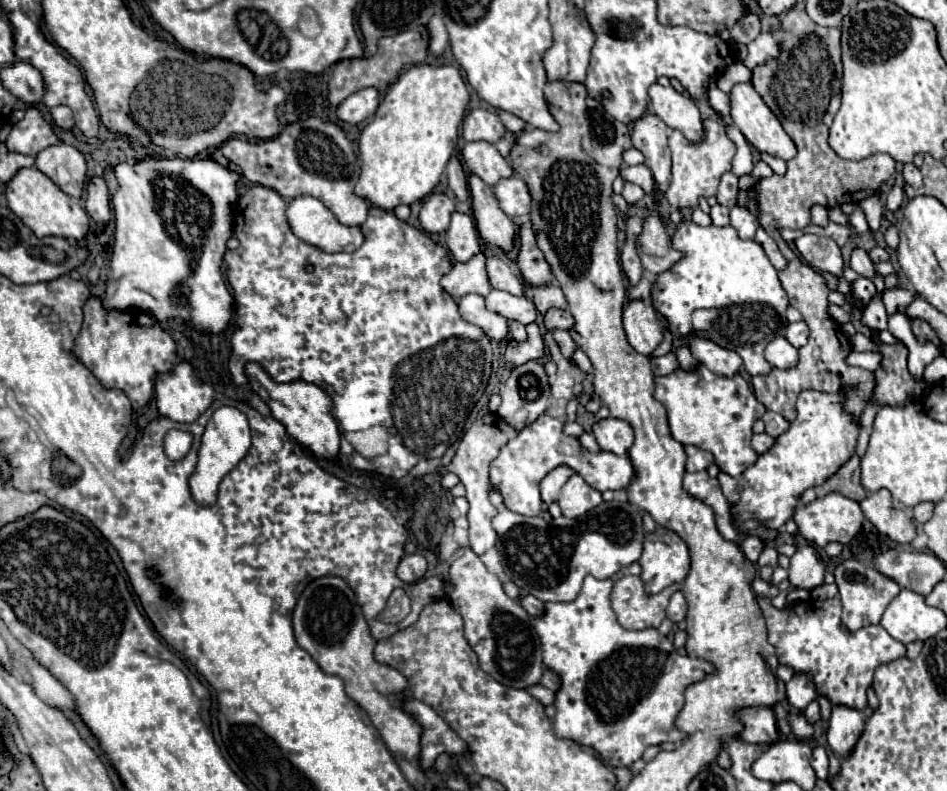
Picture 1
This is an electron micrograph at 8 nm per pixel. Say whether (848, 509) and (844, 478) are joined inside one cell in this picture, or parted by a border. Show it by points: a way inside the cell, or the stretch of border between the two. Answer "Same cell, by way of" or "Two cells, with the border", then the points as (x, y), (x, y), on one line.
Two cells, with the border (801, 504), (811, 503), (811, 501), (819, 497), (825, 497), (829, 493), (838, 493), (859, 502)

